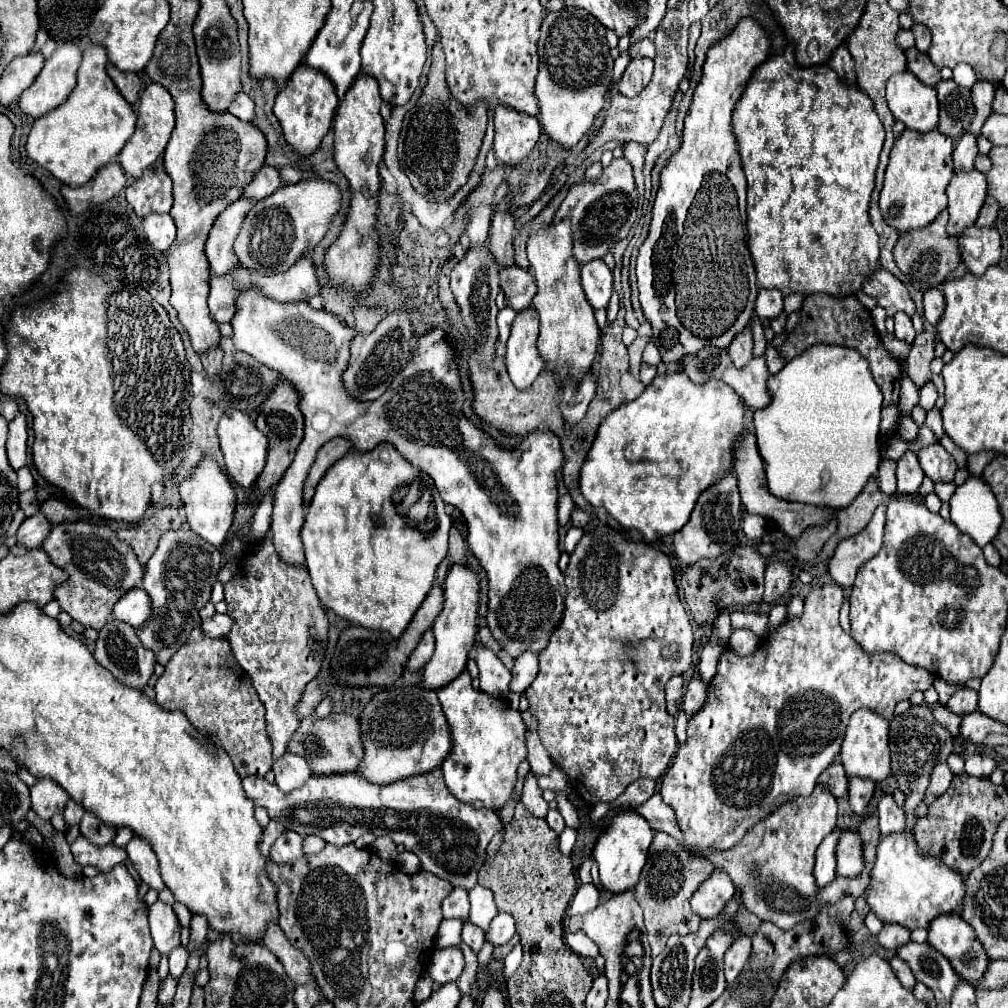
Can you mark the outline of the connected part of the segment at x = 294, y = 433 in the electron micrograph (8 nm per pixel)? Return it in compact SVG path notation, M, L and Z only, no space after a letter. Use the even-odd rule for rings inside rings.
M285 378L279 380L279 386L275 386L275 390L271 392L271 398L267 398L267 402L263 402L263 410L259 410L259 414L255 418L255 426L269 436L267 464L255 484L255 490L267 492L279 484L283 472L289 468L289 464L295 456L297 446L303 440L303 414L299 410L299 392L295 390L295 386L291 386L291 382L285 382Z

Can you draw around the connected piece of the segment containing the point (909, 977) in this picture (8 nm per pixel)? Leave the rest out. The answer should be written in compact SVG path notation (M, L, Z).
M893 958L891 960L891 968L893 968L893 972L895 972L895 976L899 978L899 982L907 988L907 990L913 990L915 988L915 984L917 984L917 980L915 980L915 976L911 974L911 968L901 960L901 958Z

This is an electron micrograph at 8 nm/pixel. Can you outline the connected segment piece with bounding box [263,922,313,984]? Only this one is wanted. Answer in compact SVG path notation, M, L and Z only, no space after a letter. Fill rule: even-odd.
M273 922L269 928L267 928L267 934L263 936L263 944L283 962L285 966L285 972L287 976L293 980L293 982L311 982L313 976L311 976L311 970L309 970L309 962L307 958L301 954L299 948L295 948L289 938L285 938L283 930L279 928L277 922Z

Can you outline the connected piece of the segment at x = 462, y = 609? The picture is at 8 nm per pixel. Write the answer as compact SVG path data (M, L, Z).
M451 564L449 574L445 578L445 606L437 616L433 634L435 634L435 652L427 666L423 668L421 686L429 690L437 690L457 678L465 670L469 650L477 640L477 610L479 610L479 576L469 564Z

